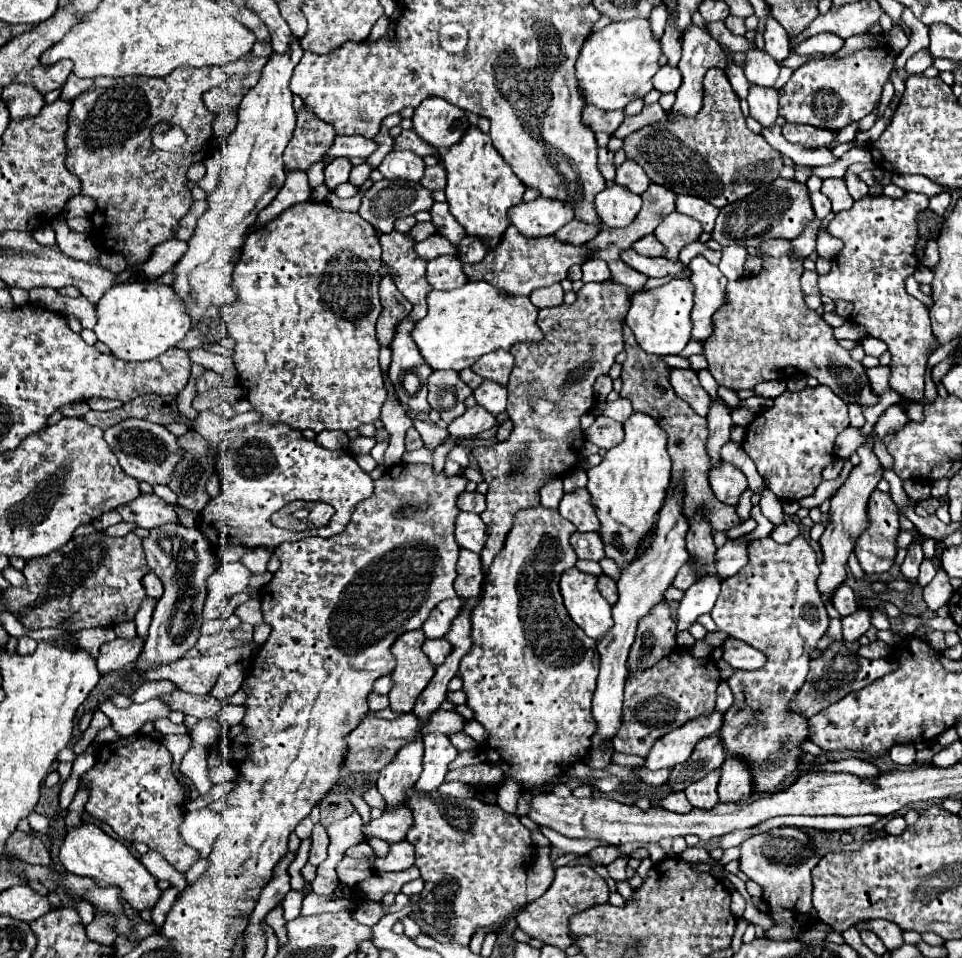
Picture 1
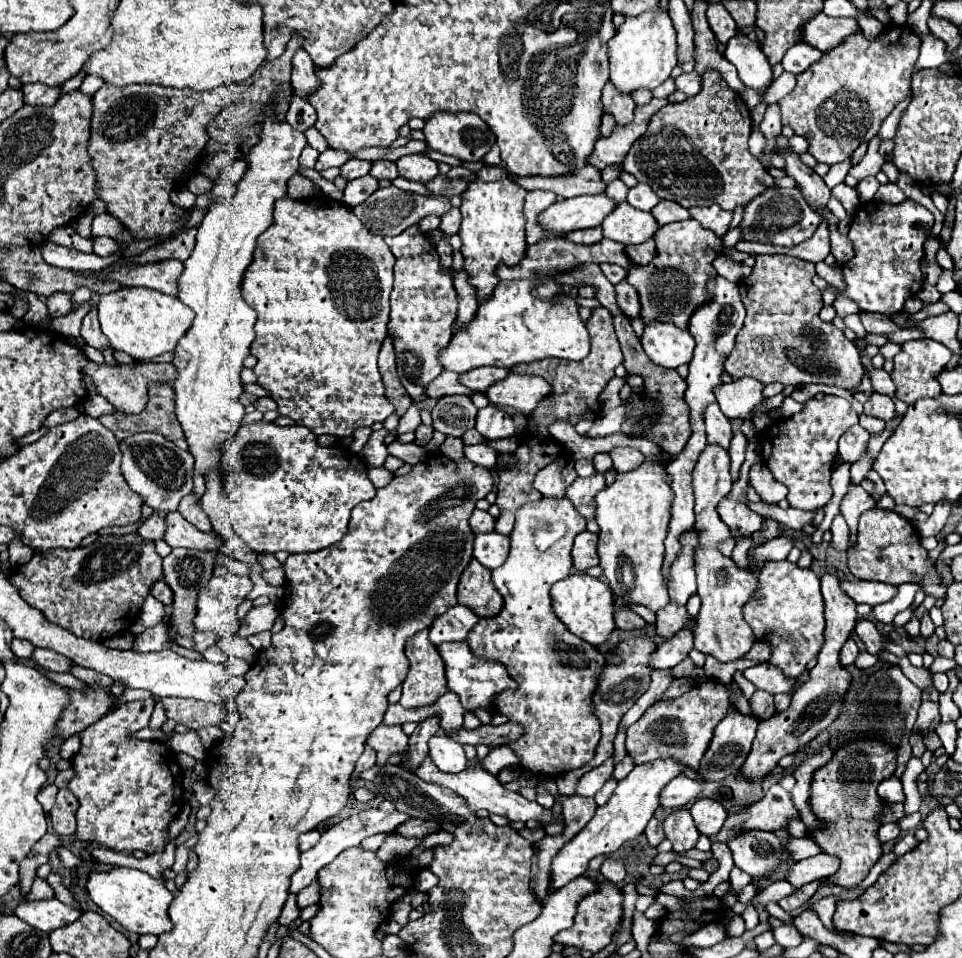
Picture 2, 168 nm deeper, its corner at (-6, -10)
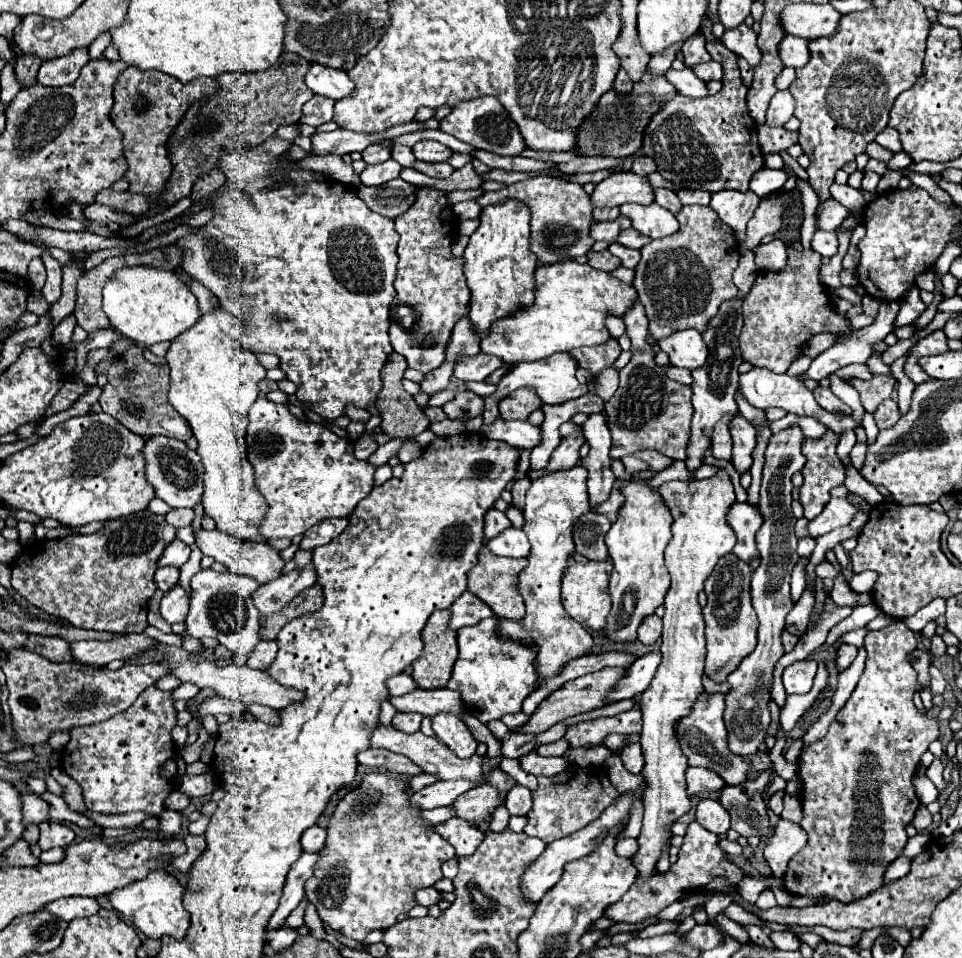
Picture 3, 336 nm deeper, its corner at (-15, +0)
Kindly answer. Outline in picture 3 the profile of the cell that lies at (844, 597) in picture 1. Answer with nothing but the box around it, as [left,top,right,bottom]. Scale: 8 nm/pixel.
[785,621,939,903]

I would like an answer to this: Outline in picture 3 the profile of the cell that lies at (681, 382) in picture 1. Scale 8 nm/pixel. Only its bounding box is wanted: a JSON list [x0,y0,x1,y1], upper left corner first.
[729,415,755,473]

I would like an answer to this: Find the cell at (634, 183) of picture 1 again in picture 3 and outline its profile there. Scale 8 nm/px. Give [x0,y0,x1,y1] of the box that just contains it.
[653,189,681,213]

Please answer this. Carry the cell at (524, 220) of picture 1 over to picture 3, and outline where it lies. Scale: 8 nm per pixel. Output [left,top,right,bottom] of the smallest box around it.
[591,171,653,207]

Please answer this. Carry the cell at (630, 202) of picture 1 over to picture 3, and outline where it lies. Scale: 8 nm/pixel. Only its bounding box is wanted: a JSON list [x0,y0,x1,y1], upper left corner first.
[619,203,679,239]

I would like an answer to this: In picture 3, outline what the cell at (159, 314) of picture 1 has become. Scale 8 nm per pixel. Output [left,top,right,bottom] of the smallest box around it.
[103,267,201,347]

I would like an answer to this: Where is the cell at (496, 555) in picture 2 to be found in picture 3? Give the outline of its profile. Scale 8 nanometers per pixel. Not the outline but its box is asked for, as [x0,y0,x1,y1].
[487,527,529,557]

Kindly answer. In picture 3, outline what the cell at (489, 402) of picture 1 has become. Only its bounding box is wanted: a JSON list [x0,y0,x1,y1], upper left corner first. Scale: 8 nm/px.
[485,353,587,407]

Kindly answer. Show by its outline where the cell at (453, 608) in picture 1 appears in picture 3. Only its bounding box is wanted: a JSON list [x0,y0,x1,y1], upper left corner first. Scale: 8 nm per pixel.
[449,591,493,629]

